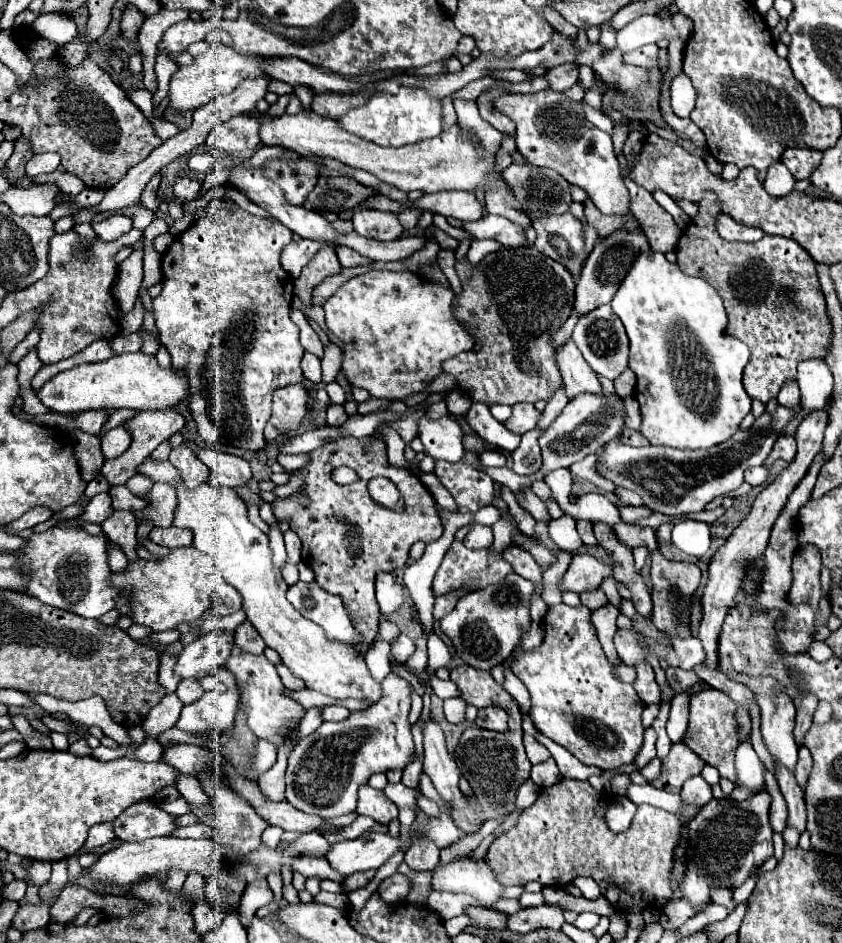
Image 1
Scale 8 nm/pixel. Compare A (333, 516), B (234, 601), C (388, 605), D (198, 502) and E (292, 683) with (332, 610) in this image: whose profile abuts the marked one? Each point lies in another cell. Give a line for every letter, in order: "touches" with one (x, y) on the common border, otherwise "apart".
A: touches (345, 607)
B: apart
C: apart
D: touches (315, 622)
E: apart

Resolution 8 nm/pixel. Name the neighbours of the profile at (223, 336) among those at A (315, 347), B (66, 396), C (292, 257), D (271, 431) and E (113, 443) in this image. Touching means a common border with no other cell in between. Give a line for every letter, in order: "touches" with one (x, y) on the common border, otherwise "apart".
A: touches (298, 328)
B: touches (186, 379)
C: touches (281, 262)
D: touches (270, 407)
E: apart

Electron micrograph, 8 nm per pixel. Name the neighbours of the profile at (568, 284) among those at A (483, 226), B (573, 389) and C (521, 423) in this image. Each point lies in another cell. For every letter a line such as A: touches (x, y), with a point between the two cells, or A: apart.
A: touches (514, 246)
B: touches (558, 367)
C: touches (521, 402)

